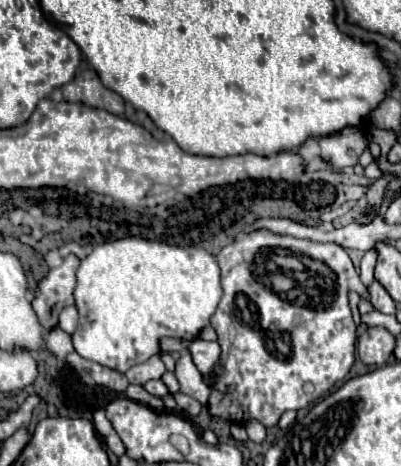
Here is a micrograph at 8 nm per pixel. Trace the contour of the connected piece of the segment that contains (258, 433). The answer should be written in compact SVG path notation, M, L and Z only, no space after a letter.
M248 421L244 427L246 427L246 433L248 433L250 441L254 441L254 443L262 443L264 441L266 427L260 421Z

